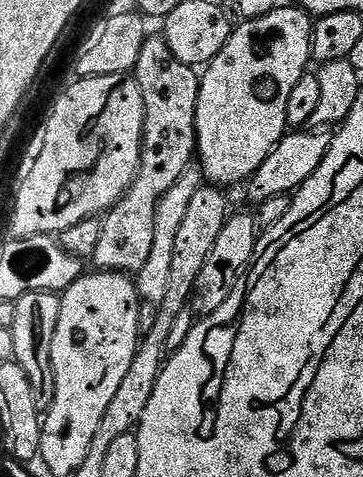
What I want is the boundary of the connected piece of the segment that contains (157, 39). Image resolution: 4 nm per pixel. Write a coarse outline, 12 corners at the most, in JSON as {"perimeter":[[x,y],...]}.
{"perimeter":[[146,35],[137,176],[101,220],[91,258],[136,274],[155,210],[194,163],[194,65]]}

